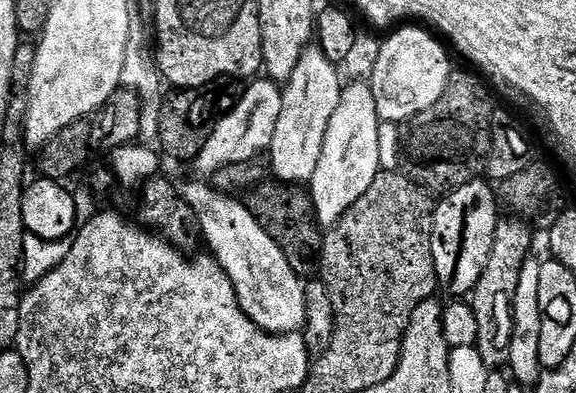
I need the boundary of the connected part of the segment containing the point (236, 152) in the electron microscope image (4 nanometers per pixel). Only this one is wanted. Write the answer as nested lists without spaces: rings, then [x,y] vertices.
[[[273,80],[258,81],[251,81],[243,89],[242,96],[234,105],[234,109],[218,121],[212,136],[208,136],[208,144],[204,144],[204,148],[192,163],[193,169],[199,170],[199,175],[213,176],[216,168],[224,168],[224,164],[250,160],[265,155],[269,151],[272,136],[276,132],[276,120],[280,120],[283,87]]]

